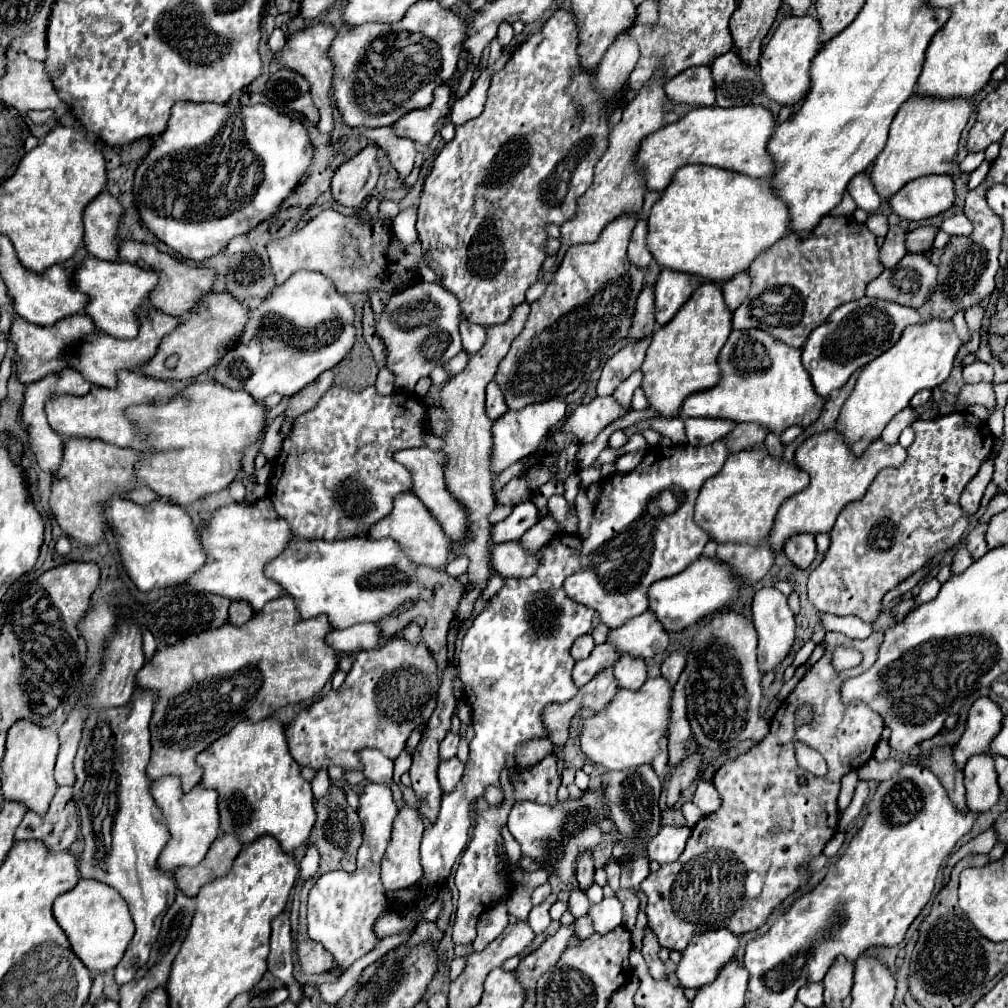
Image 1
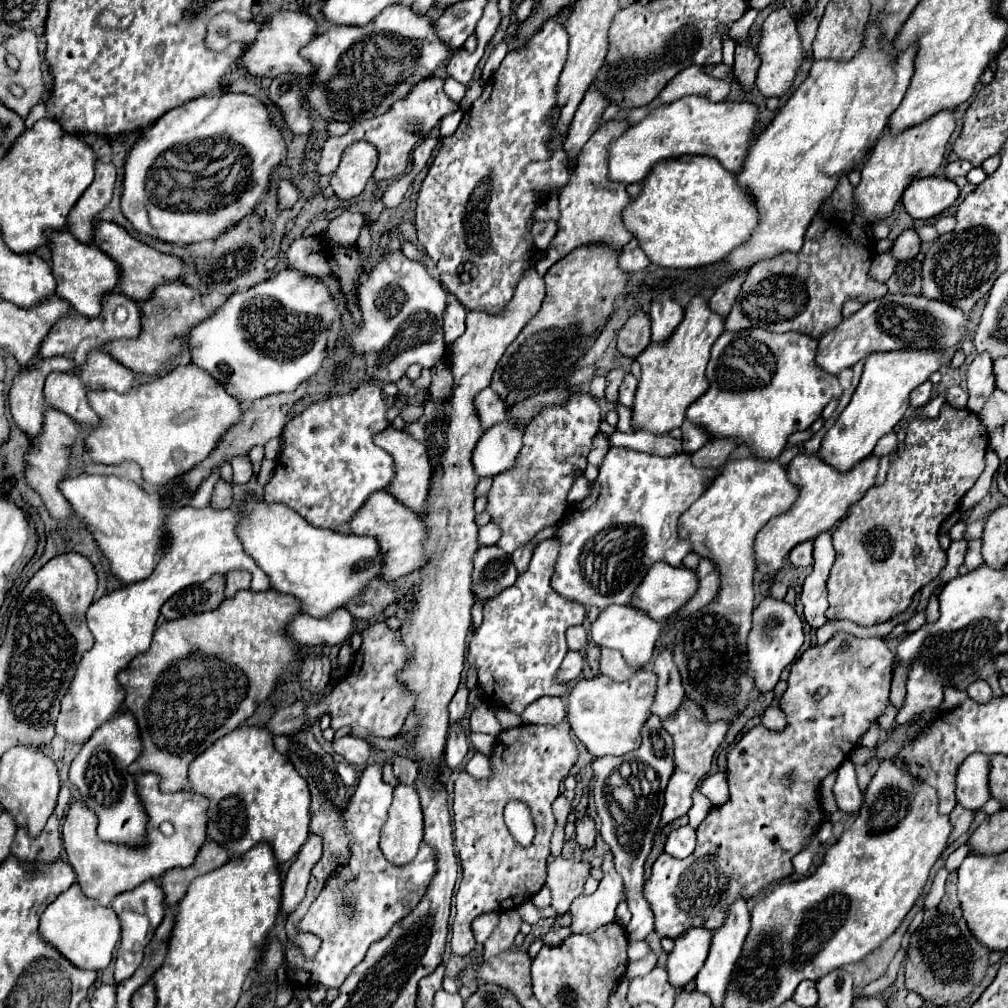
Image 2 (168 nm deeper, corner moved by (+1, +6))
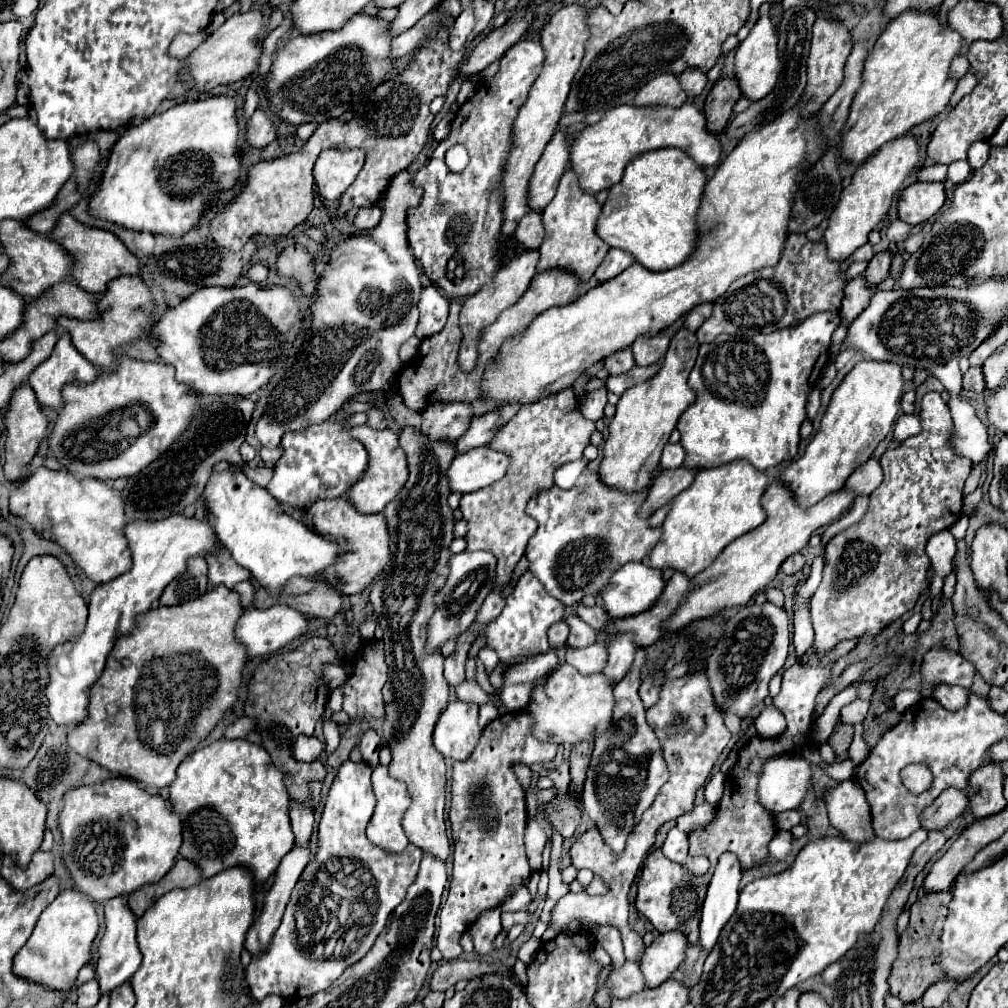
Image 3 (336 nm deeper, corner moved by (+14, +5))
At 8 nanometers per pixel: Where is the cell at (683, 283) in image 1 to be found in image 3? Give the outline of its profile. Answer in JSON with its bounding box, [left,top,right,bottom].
[632,333,670,367]

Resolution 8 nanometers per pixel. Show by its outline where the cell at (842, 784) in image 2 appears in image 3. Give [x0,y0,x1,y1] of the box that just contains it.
[828,781,874,841]

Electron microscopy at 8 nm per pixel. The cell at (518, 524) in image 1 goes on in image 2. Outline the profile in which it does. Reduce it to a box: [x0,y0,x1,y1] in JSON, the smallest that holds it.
[479,522,501,546]

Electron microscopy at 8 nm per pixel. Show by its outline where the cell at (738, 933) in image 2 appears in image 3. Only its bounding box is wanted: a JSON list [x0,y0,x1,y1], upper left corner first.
[700,853,742,951]

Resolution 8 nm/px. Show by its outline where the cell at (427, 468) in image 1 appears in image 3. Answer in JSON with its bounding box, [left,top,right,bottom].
[346,425,408,513]

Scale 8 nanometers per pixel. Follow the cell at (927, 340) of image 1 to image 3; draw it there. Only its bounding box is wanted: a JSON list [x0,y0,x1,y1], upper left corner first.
[780,361,902,509]

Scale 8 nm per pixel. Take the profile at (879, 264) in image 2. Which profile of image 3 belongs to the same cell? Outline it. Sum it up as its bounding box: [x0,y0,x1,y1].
[840,275,872,325]

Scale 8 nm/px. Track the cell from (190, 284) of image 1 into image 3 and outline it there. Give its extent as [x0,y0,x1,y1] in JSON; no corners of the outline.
[46,213,140,293]

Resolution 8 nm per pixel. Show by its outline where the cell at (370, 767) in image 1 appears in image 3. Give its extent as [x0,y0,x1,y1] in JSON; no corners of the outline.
[292,735,322,761]

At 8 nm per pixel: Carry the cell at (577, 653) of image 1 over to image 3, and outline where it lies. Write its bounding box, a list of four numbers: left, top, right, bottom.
[548,621,568,647]

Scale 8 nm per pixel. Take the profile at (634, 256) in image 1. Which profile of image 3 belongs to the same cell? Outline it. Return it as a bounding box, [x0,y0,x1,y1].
[594,249,634,283]

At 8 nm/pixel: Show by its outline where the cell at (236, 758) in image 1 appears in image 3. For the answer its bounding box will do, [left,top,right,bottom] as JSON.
[170,739,294,883]

